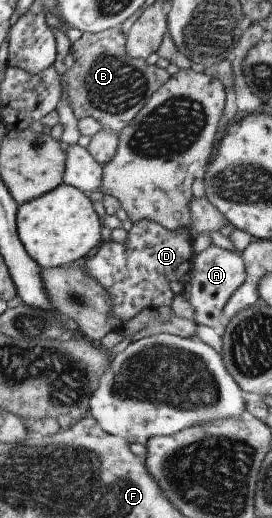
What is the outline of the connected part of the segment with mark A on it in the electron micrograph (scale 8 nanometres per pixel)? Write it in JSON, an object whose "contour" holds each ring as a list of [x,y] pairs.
{"contour":[[[209,244],[205,250],[194,256],[191,274],[191,279],[186,280],[185,296],[195,314],[193,322],[196,325],[215,327],[227,299],[245,280],[246,272],[241,253]]]}

